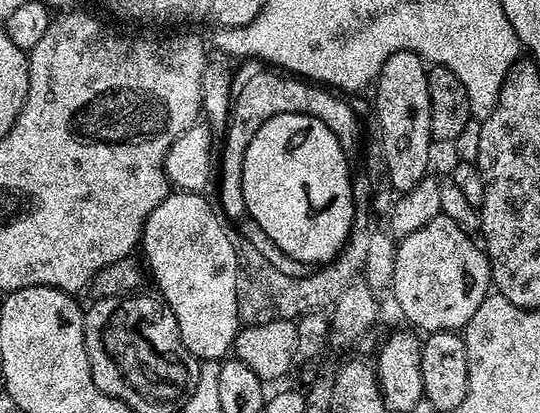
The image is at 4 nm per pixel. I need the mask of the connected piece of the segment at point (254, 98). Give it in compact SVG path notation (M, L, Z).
M261 60L243 61L234 75L230 117L224 127L226 139L223 142L221 139L220 142L220 165L216 170L216 186L218 182L217 205L221 213L234 222L247 221L248 215L244 204L244 152L248 152L248 144L252 144L256 128L260 128L264 120L272 120L272 116L277 114L312 116L328 124L328 128L332 128L343 148L348 152L354 152L358 146L358 137L362 134L362 126L358 123L357 112L342 98L345 97L339 96L325 85L315 84L301 76L279 72Z

